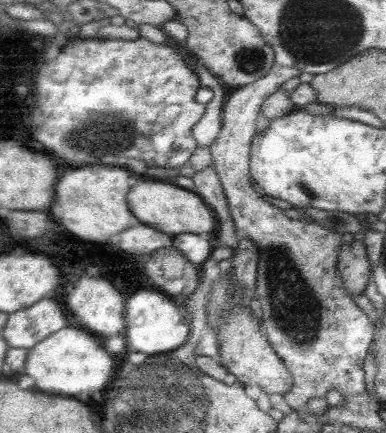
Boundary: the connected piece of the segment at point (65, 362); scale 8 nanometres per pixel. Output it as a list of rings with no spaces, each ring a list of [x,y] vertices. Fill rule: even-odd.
[[[62,327],[39,341],[29,349],[29,357],[25,356],[23,373],[33,379],[33,385],[41,393],[59,395],[59,397],[89,397],[99,391],[111,377],[113,361],[107,351],[85,331]]]

